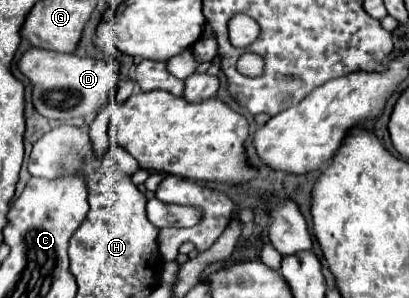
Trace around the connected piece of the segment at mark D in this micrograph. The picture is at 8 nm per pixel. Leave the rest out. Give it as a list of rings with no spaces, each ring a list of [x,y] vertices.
[[[31,47],[25,51],[17,63],[19,71],[33,83],[33,107],[47,119],[73,119],[73,117],[83,117],[91,111],[97,111],[107,99],[111,89],[115,91],[119,73],[115,73],[103,59],[91,59],[91,57],[77,57],[75,53],[57,53],[57,51],[47,51],[47,49],[35,49]]]

